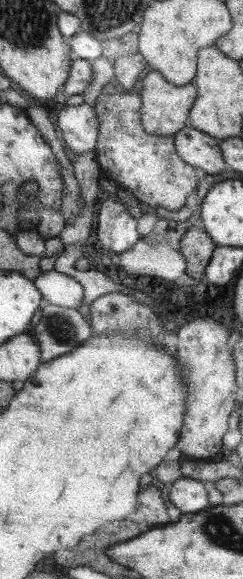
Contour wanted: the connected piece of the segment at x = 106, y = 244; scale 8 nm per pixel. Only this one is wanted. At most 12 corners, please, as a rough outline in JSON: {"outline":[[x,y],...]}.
{"outline":[[101,202],[96,234],[114,258],[141,239],[123,203]]}

